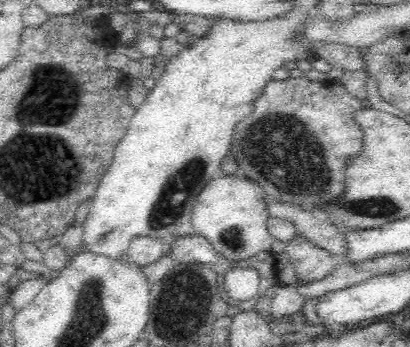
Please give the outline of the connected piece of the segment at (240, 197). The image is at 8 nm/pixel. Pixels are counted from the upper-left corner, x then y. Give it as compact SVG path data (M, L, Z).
M217 176L197 196L189 224L195 230L195 235L205 238L221 257L240 261L270 250L274 238L266 228L269 217L266 202L255 181L235 176Z

